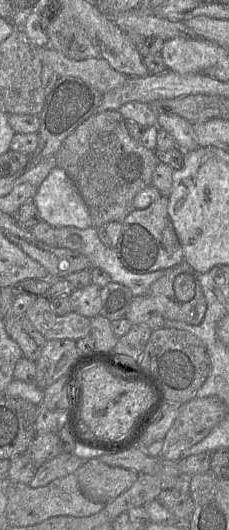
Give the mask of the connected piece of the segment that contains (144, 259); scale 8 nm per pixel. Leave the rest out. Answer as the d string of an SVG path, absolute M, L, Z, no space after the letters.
M161 196L145 209L135 209L121 223L121 234L115 251L129 271L137 274L173 268L183 261L181 244L168 214L168 197Z

